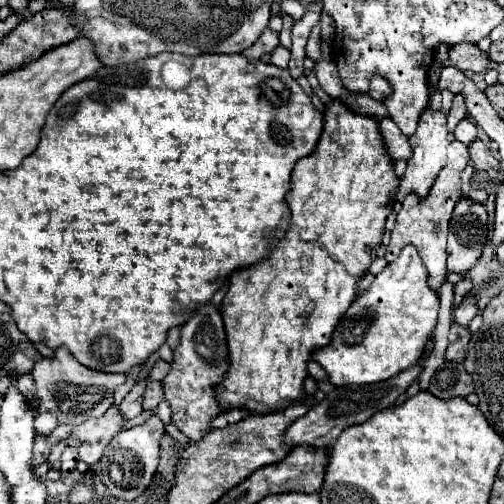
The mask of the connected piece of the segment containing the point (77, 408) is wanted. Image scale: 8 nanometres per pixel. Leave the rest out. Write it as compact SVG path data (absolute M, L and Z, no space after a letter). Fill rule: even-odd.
M57 348L53 358L43 358L31 370L31 376L37 384L37 398L33 406L39 412L51 410L57 414L59 424L81 424L89 418L99 418L113 404L113 390L125 382L123 374L105 374L89 370L79 364L67 348Z

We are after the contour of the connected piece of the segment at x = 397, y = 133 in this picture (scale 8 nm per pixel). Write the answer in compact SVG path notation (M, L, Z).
M381 118L379 120L379 132L383 136L385 150L391 160L407 160L411 156L411 146L407 136L397 128L397 124L391 118Z

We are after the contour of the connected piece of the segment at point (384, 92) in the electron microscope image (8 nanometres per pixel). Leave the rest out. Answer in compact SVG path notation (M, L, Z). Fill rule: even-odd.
M375 76L371 80L371 92L369 92L369 96L375 98L375 100L383 100L385 96L389 96L389 84L381 76Z

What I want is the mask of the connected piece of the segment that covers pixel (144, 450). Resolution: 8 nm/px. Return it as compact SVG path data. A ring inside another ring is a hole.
M153 414L145 424L127 428L111 438L101 460L95 464L95 470L101 476L101 482L107 486L107 492L111 496L115 496L117 500L133 502L137 496L141 496L147 490L147 486L151 484L151 476L159 464L159 442L163 434L165 426L161 418Z

